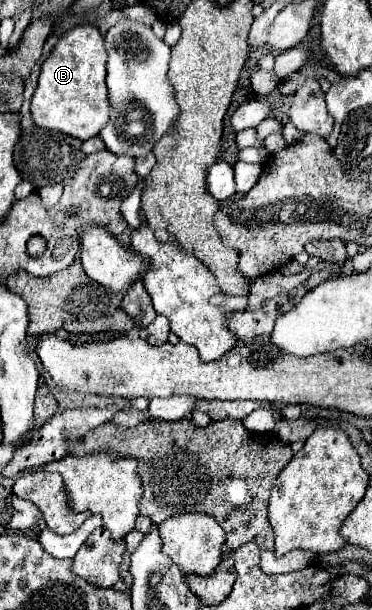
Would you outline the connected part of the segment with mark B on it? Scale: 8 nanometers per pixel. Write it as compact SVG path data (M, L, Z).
M93 24L67 30L41 66L37 90L31 100L31 116L39 128L57 130L79 140L89 140L105 128L111 118L111 102L105 84L107 50L105 38Z

